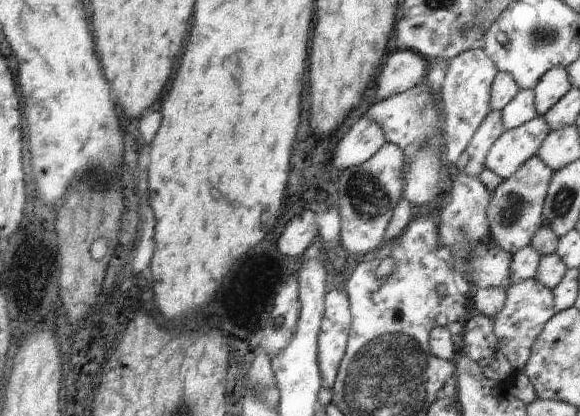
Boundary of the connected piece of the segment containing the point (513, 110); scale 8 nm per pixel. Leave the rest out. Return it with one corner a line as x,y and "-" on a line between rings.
519,89
519,92
500,110
505,131
523,126
538,116
534,105
533,89

